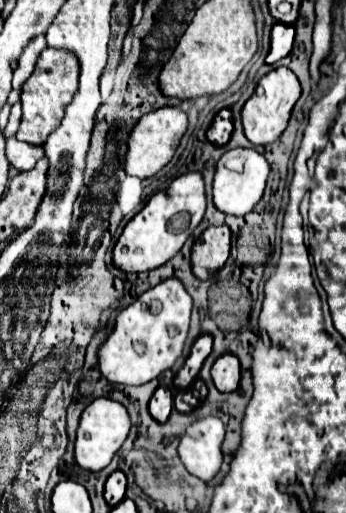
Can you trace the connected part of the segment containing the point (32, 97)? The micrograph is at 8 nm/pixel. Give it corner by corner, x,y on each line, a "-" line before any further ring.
44,49
38,57
34,73
22,85
22,123
16,133
16,139
30,145
42,145
46,137
60,125
64,117
64,107
70,103
76,89
78,89
76,57
68,51

